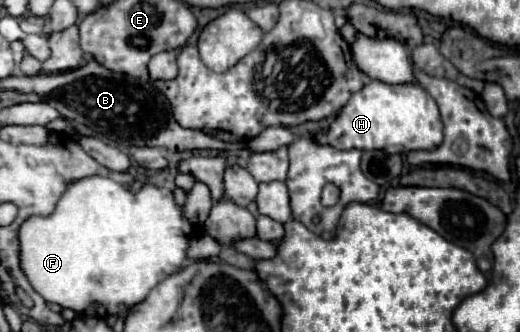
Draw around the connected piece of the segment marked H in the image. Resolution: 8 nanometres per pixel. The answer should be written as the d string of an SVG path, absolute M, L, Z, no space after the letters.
M371 81L347 101L325 131L315 131L313 139L319 145L333 145L337 149L407 153L413 149L435 149L443 141L443 123L439 119L437 103L417 83L385 85L383 81Z

